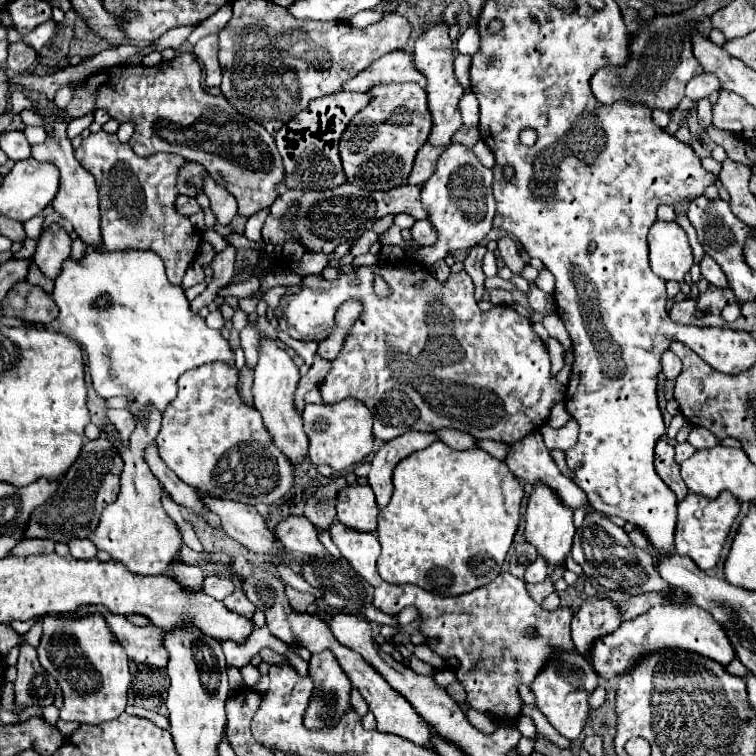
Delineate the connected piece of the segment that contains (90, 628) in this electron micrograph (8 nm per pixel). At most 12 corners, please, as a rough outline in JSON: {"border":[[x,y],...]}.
{"border":[[101,614],[43,618],[61,720],[125,710],[129,658]]}

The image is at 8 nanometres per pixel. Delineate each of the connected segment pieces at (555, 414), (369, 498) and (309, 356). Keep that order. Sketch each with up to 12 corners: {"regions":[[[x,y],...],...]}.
{"regions":[[[564,403],[551,410],[547,423],[559,429],[569,420]],[[347,484],[337,518],[359,532],[377,530],[371,486]],[[279,332],[289,348],[305,360],[307,366],[313,364],[317,352],[317,342],[299,342]]]}

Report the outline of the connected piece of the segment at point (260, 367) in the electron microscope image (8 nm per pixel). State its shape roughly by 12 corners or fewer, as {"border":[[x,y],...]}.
{"border":[[261,340],[253,404],[293,466],[309,448],[295,408],[299,370]]}

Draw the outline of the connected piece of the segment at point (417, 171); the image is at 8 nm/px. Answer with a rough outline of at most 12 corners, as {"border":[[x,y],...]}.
{"border":[[425,144],[413,162],[409,184],[425,184],[445,148]]}

